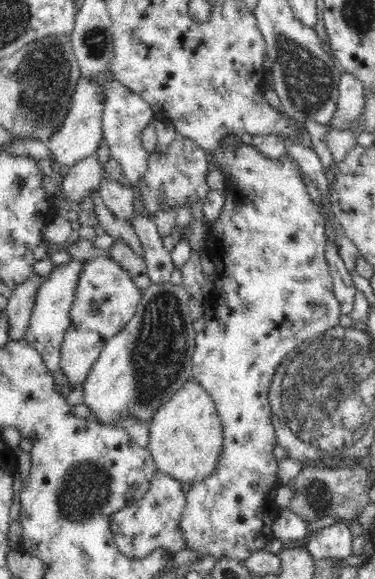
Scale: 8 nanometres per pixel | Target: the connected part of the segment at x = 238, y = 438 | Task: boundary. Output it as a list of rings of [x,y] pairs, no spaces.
[[[221,142],[220,146],[217,148],[217,151],[214,151],[210,155],[211,161],[211,167],[212,168],[218,168],[222,167],[224,169],[224,173],[226,176],[229,176],[229,178],[225,178],[224,180],[224,206],[221,210],[221,213],[219,214],[219,217],[212,222],[212,226],[209,228],[209,239],[207,241],[207,247],[205,251],[209,254],[209,257],[211,258],[211,261],[214,263],[214,287],[213,290],[209,293],[208,297],[206,298],[206,303],[211,305],[213,314],[215,317],[213,317],[213,321],[207,321],[207,325],[205,325],[205,329],[203,329],[202,333],[196,335],[196,341],[195,341],[195,349],[192,354],[192,369],[193,369],[193,377],[194,380],[201,385],[201,388],[205,388],[207,390],[207,393],[209,393],[209,396],[213,398],[213,402],[215,402],[215,406],[217,406],[217,412],[219,412],[219,416],[221,416],[221,422],[223,422],[223,431],[224,431],[224,449],[222,450],[221,456],[218,457],[218,461],[216,462],[216,468],[213,470],[212,474],[209,474],[209,477],[206,477],[205,479],[202,479],[201,481],[196,481],[191,484],[191,488],[186,493],[186,504],[184,505],[184,511],[183,515],[181,515],[181,532],[183,532],[183,536],[185,536],[185,547],[190,547],[190,549],[193,549],[198,554],[197,558],[200,558],[202,555],[211,555],[211,557],[214,557],[216,560],[221,558],[229,558],[229,559],[238,559],[244,562],[253,552],[263,550],[265,544],[272,539],[274,539],[274,533],[272,530],[272,525],[275,519],[279,517],[280,507],[277,506],[277,503],[275,502],[275,499],[277,499],[277,491],[279,491],[279,487],[282,486],[282,483],[278,480],[278,462],[277,459],[273,455],[274,448],[278,445],[277,444],[277,435],[275,434],[275,428],[272,422],[271,417],[271,410],[269,405],[269,398],[268,398],[268,391],[270,388],[271,381],[273,381],[273,375],[275,375],[275,371],[279,365],[281,365],[281,361],[285,359],[286,355],[289,353],[294,352],[301,344],[303,344],[305,341],[309,340],[309,337],[316,337],[321,336],[321,333],[329,332],[332,328],[335,328],[339,324],[340,320],[340,303],[337,300],[337,297],[335,296],[334,292],[334,281],[331,277],[331,274],[328,270],[328,261],[326,260],[325,255],[325,249],[326,249],[326,239],[325,236],[325,218],[323,215],[321,215],[321,212],[317,211],[317,205],[315,205],[315,202],[309,197],[309,194],[307,194],[307,188],[305,182],[303,182],[303,171],[301,171],[301,168],[299,167],[299,164],[297,164],[297,161],[291,157],[291,154],[289,152],[285,152],[281,157],[278,157],[277,159],[269,159],[263,155],[261,155],[261,152],[253,146],[253,144],[245,144],[241,142],[237,147],[233,146],[227,146],[225,142]]]

